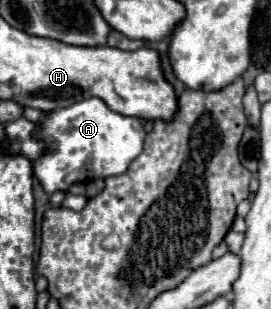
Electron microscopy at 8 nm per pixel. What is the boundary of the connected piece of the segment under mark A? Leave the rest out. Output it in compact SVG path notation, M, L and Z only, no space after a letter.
M99 98L81 100L67 108L53 110L43 122L39 122L39 126L39 136L47 142L49 152L33 162L33 172L47 194L53 194L55 190L67 190L77 180L89 182L91 178L123 174L131 160L143 150L145 130L141 120L109 110Z

